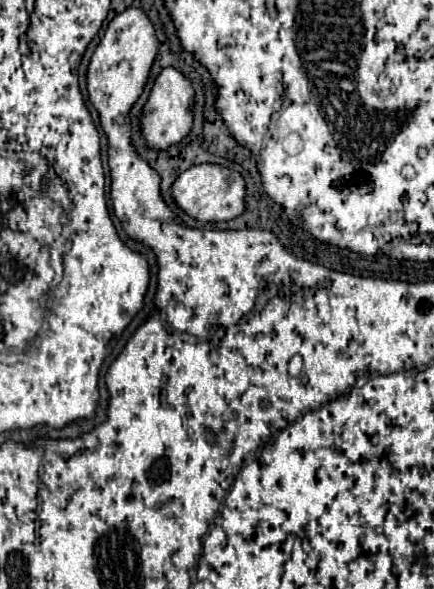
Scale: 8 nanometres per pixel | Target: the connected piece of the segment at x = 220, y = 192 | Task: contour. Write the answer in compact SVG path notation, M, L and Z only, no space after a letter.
M195 165L183 171L171 185L171 193L177 207L201 223L229 221L239 217L245 209L245 183L241 175L219 165Z

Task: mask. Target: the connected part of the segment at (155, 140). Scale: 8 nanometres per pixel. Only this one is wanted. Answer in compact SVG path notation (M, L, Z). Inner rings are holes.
M173 67L163 69L157 75L155 85L149 91L147 103L143 105L141 133L145 137L147 147L151 147L155 151L163 151L163 149L169 149L171 145L177 145L193 127L193 115L189 109L191 103L193 103L193 87L191 87L189 79Z

